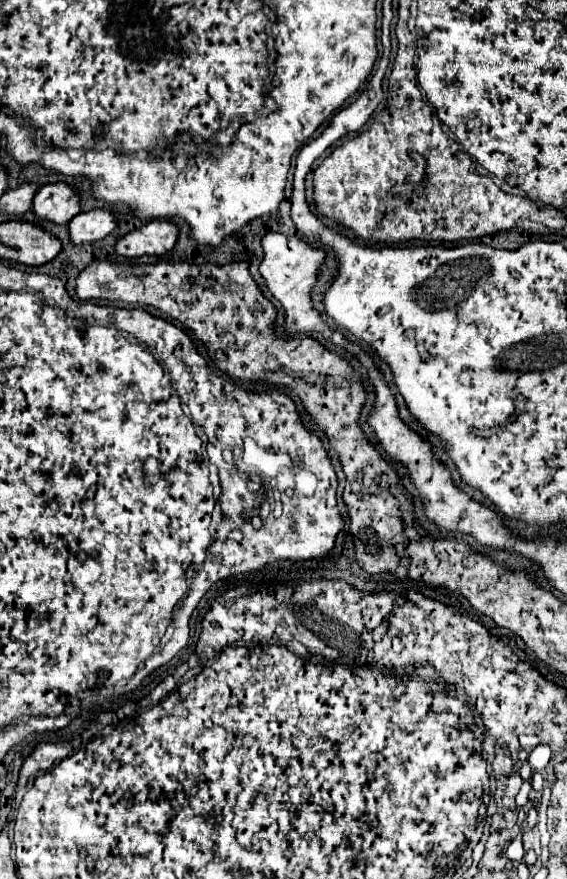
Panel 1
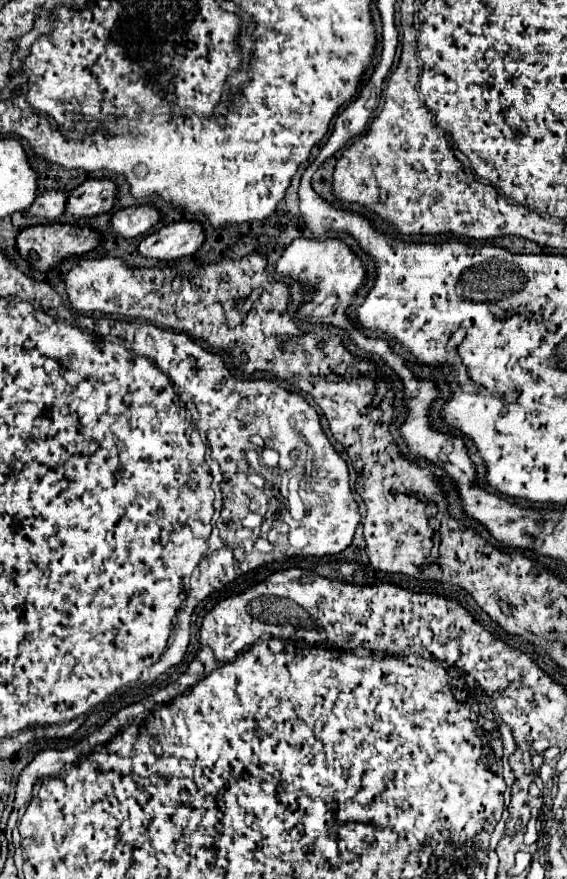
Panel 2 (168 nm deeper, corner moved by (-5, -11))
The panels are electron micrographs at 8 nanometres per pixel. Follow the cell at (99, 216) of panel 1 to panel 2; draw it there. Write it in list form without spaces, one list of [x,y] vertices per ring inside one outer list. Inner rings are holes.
[[[131,206],[117,210],[109,224],[113,226],[113,232],[121,238],[135,238],[139,234],[145,234],[155,222],[159,220],[159,212],[153,206]]]

